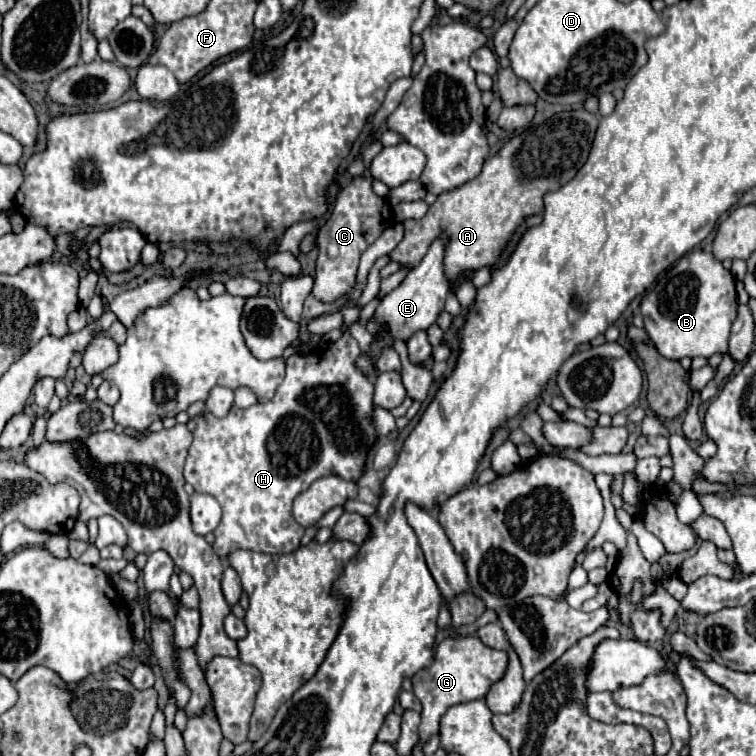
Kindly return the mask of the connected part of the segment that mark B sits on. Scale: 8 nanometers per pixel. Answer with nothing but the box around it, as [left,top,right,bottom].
[641,250,737,360]

